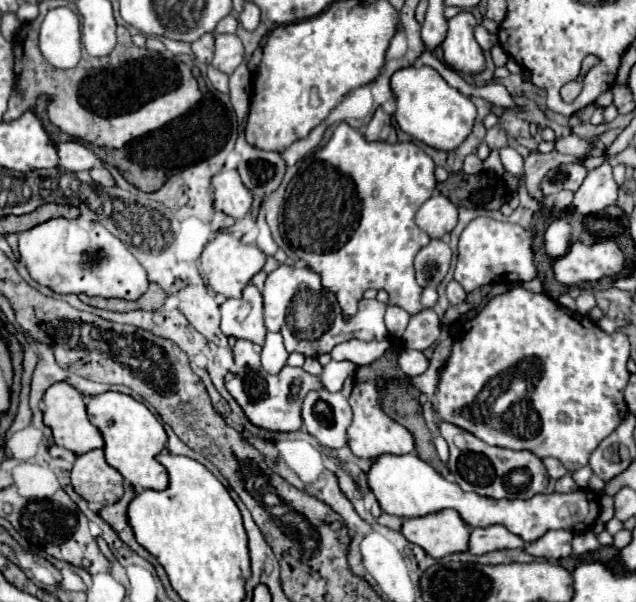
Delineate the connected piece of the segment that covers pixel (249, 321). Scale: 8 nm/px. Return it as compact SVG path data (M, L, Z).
M248 285L240 299L226 299L220 305L220 311L220 331L226 337L264 345L266 327L262 319L262 293L254 285Z

